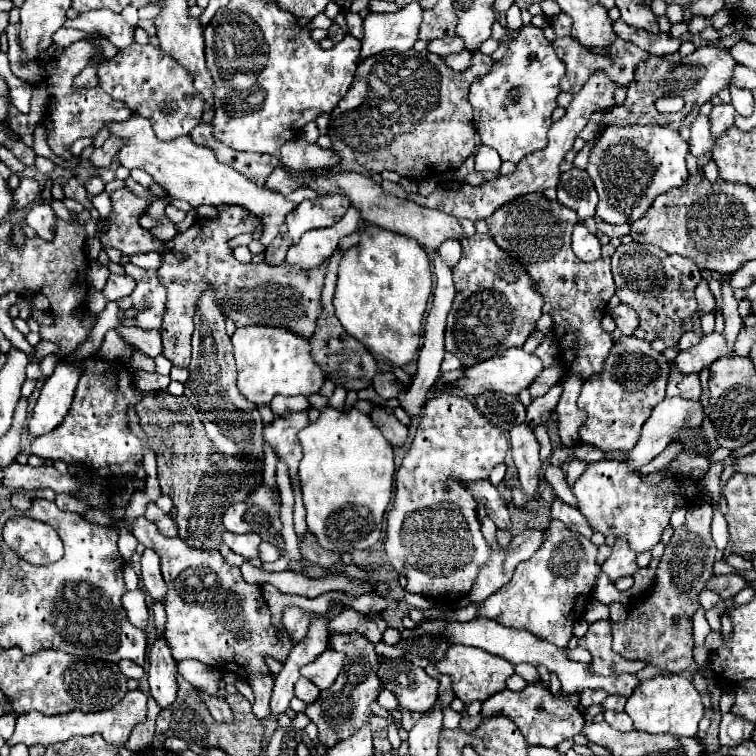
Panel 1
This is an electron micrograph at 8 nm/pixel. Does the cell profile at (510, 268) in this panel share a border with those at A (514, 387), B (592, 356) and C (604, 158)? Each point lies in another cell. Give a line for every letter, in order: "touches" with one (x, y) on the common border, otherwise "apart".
A: touches (492, 356)
B: touches (523, 268)
C: apart

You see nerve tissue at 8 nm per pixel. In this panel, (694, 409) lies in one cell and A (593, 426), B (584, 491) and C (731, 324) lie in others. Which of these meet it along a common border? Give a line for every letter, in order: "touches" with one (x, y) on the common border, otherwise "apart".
A: touches (643, 424)
B: touches (627, 467)
C: apart

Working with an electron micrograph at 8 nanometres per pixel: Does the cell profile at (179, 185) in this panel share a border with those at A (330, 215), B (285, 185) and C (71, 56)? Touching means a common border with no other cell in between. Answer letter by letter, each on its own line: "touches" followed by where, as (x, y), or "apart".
A: touches (287, 214)
B: touches (274, 190)
C: touches (118, 121)

